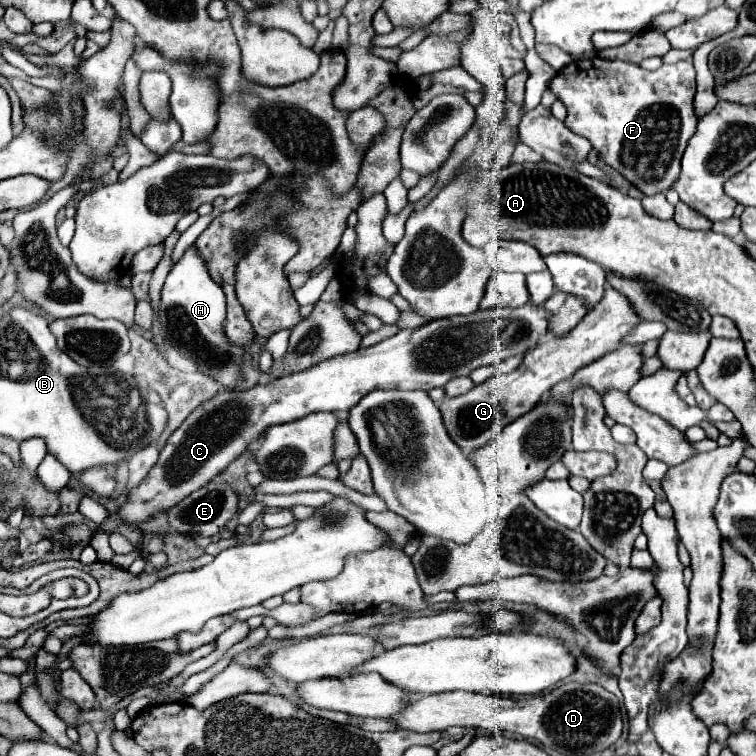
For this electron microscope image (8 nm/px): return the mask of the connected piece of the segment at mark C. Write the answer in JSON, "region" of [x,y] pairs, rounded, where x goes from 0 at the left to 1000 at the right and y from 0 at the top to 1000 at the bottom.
{"region":[[[702,401],[681,409],[634,409],[623,417],[567,425],[554,435],[533,435],[493,459],[433,475],[406,491],[364,501],[353,509],[337,509],[327,517],[300,515],[261,538],[221,581],[205,620],[200,620],[194,636],[189,636],[179,652],[168,655],[152,687],[179,694],[221,676],[231,663],[239,663],[247,652],[287,631],[332,583],[348,575],[353,562],[390,557],[417,544],[462,544],[496,515],[567,517],[586,512],[591,504],[620,496],[631,485],[655,483],[676,470],[692,470],[724,440],[726,414]]]}

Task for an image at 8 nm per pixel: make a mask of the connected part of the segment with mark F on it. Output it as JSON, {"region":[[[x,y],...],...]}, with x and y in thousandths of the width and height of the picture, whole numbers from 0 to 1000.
{"region":[[[795,75],[769,78],[737,97],[729,107],[729,120],[750,142],[750,171],[779,184],[792,210],[824,231],[851,258],[880,255],[893,245],[901,229],[903,200],[922,171],[922,152],[917,144],[919,91],[914,78],[893,86],[874,86],[869,94],[853,94],[837,83],[803,81]]]}

